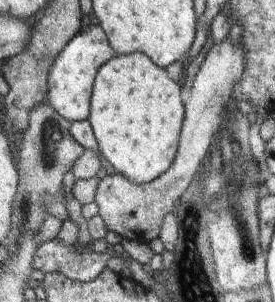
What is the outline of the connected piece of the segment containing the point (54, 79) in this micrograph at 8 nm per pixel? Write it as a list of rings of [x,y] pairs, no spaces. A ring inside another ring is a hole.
[[[82,25],[78,35],[63,48],[49,69],[48,103],[70,123],[87,121],[97,71],[116,55],[107,35],[99,25]]]

